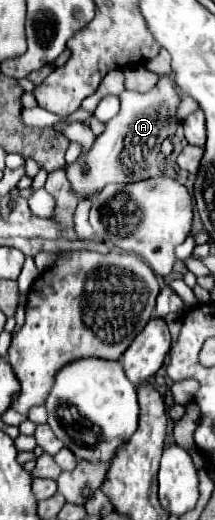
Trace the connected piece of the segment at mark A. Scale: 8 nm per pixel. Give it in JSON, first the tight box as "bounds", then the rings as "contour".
{"bounds":[65,75,181,199],"contour":[[[171,75],[161,77],[159,83],[147,93],[123,91],[119,99],[121,111],[105,125],[105,131],[95,139],[93,147],[85,155],[77,157],[75,163],[65,167],[71,191],[79,199],[97,197],[109,183],[135,183],[141,179],[161,175],[157,157],[163,139],[171,135],[171,127],[175,127],[177,123],[173,115],[181,101],[173,77]]]}

